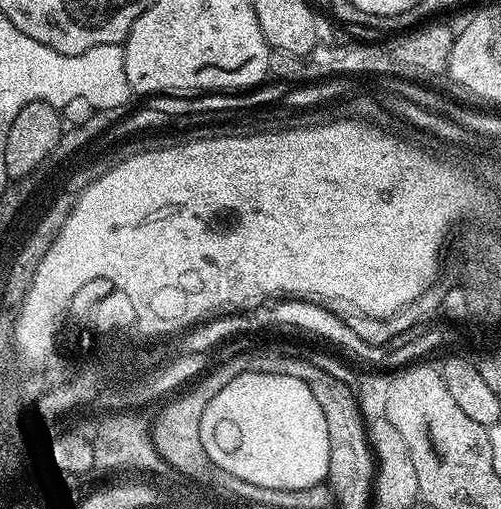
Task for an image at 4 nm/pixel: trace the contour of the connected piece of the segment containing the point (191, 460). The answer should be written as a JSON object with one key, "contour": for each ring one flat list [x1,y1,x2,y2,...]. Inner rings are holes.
{"contour":[[252,355,235,359,235,361,227,362,222,369,215,371,211,378,200,386,195,393,188,395,182,402,175,403,171,409,163,414,160,418,159,428,152,432,152,442,156,446,157,452,179,473,183,473,192,479,198,479,201,474,209,470,207,454,203,451,201,444,201,416,205,412,205,408,209,408,209,400,213,400,213,396,217,396,217,392,221,392,221,388,225,388,225,384,229,384,229,380,237,380,237,376,241,376,245,372,255,370,255,362,252,362]]}

